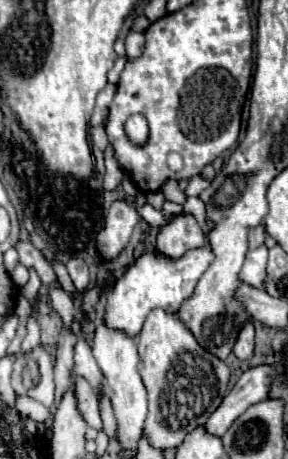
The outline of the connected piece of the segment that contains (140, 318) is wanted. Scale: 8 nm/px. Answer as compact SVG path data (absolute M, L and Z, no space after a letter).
M208 247L192 249L180 259L168 259L160 253L142 253L132 261L126 275L114 285L106 299L104 323L110 329L120 329L130 337L138 337L146 317L154 309L164 309L166 313L178 313L180 305L192 297L198 279L204 275L208 265L214 261L214 253Z

